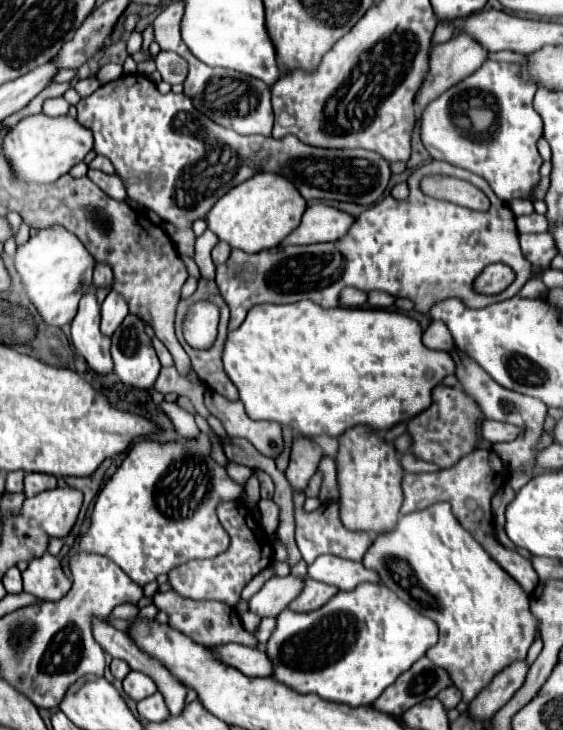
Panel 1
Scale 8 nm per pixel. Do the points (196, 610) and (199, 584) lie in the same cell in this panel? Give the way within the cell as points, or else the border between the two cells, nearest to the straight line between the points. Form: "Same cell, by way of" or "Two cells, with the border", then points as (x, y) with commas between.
Two cells, with the border (173, 589), (177, 593), (179, 593), (179, 595), (182, 595), (183, 597), (188, 597), (189, 599), (215, 600), (226, 603), (228, 606), (236, 608)

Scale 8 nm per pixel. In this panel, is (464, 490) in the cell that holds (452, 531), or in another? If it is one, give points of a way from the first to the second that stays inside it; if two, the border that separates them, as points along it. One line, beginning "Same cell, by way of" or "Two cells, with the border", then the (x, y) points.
Two cells, with the border (417, 511), (422, 511), (437, 503), (448, 503), (457, 521), (467, 531), (470, 531), (471, 535), (481, 544), (481, 547), (484, 547), (487, 551)

